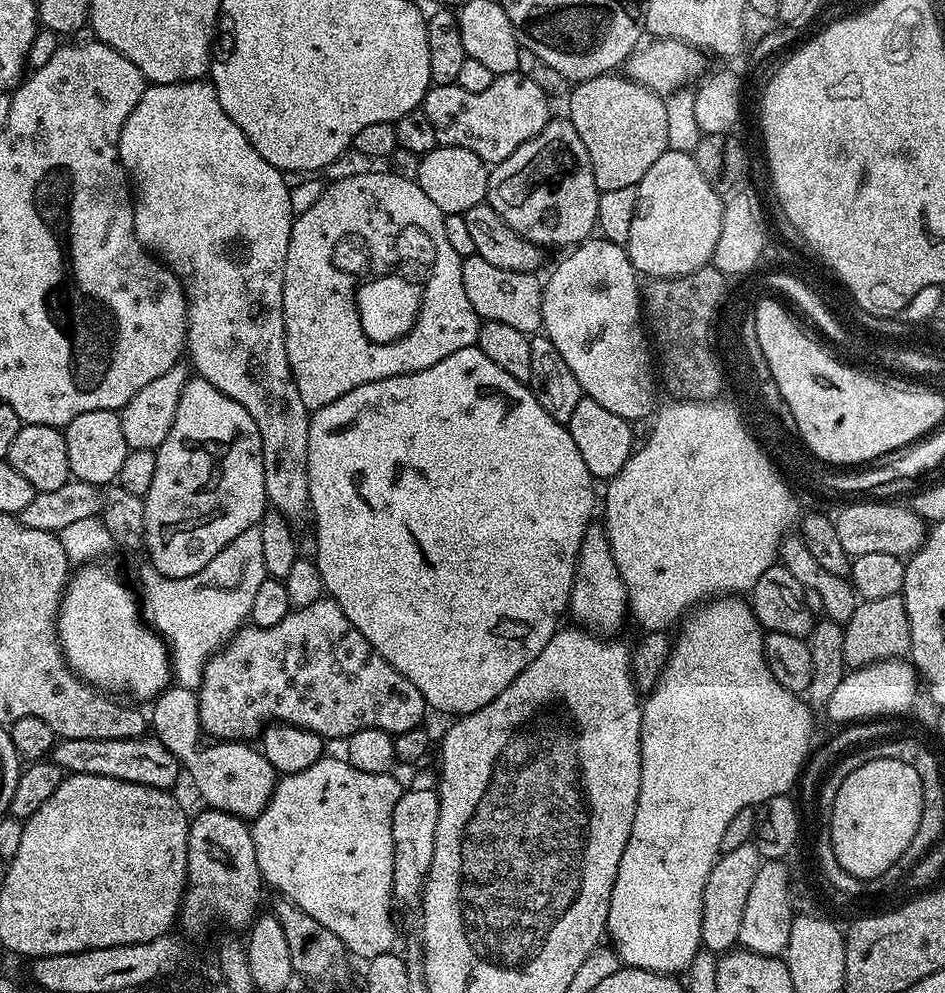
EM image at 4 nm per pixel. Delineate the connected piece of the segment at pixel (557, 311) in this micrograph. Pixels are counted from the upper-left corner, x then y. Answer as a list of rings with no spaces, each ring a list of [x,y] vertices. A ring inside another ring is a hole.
[[[589,238],[575,245],[565,256],[568,257],[543,281],[543,335],[558,346],[558,354],[562,354],[574,378],[578,378],[578,386],[587,399],[606,406],[606,410],[618,414],[625,422],[647,421],[657,407],[656,376],[652,373],[654,356],[642,319],[642,284],[630,262],[627,247],[603,238]]]

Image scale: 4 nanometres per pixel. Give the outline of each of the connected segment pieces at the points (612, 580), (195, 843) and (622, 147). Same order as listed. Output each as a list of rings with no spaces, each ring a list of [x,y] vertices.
[[[590,526],[582,538],[582,546],[576,555],[574,582],[568,599],[568,612],[579,627],[605,638],[612,638],[630,616],[628,591],[622,582],[622,574],[618,574],[618,562],[614,562],[614,554],[610,550],[608,533],[603,527]]]
[[[205,807],[203,811],[197,816],[193,815],[188,826],[188,886],[184,889],[182,924],[184,920],[186,927],[200,928],[220,916],[222,923],[232,927],[229,929],[247,929],[261,911],[260,888],[262,889],[262,877],[256,861],[249,821],[217,808]]]
[[[605,74],[579,81],[566,96],[566,119],[572,123],[574,130],[578,130],[578,138],[582,138],[582,143],[586,145],[586,150],[590,154],[590,166],[594,166],[594,182],[599,186],[601,192],[618,190],[625,186],[636,188],[641,178],[646,174],[646,170],[650,170],[650,166],[654,166],[654,162],[658,162],[658,158],[662,158],[662,154],[669,151],[668,135],[666,134],[665,97],[661,93],[651,92],[646,86],[636,83],[635,80],[629,80],[627,75],[624,74]]]

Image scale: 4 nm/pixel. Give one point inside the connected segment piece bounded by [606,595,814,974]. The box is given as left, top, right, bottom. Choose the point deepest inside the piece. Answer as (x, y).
(719, 733)

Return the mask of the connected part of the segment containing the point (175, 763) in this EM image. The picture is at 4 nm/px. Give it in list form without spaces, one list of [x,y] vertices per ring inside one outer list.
[[[70,738],[60,740],[50,753],[53,764],[63,768],[65,773],[77,776],[78,774],[94,774],[102,778],[118,778],[122,782],[134,782],[151,788],[175,789],[180,780],[180,762],[175,751],[166,750],[166,746],[155,738],[137,738],[135,740],[119,740],[118,738]]]

